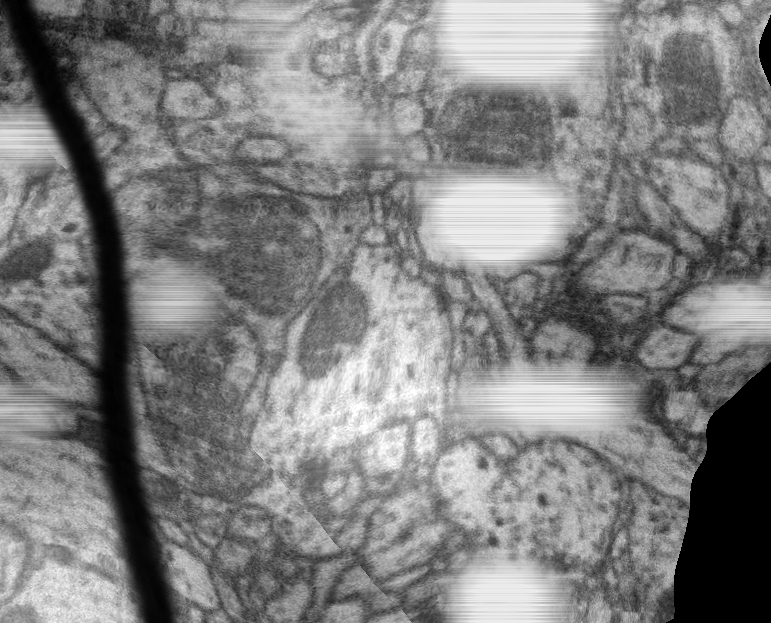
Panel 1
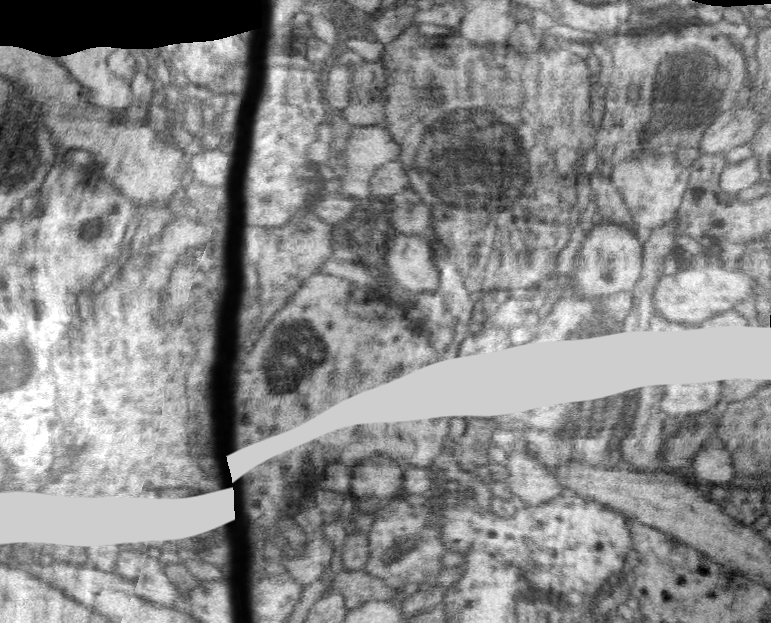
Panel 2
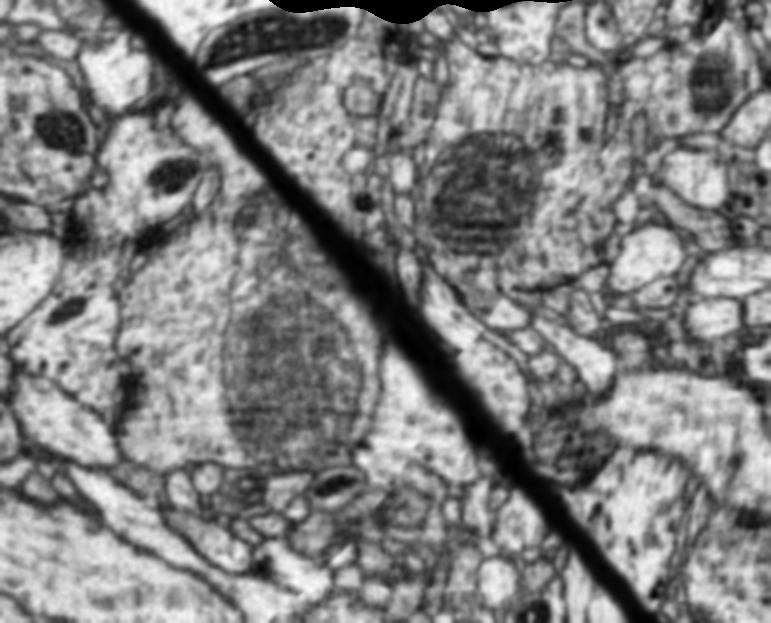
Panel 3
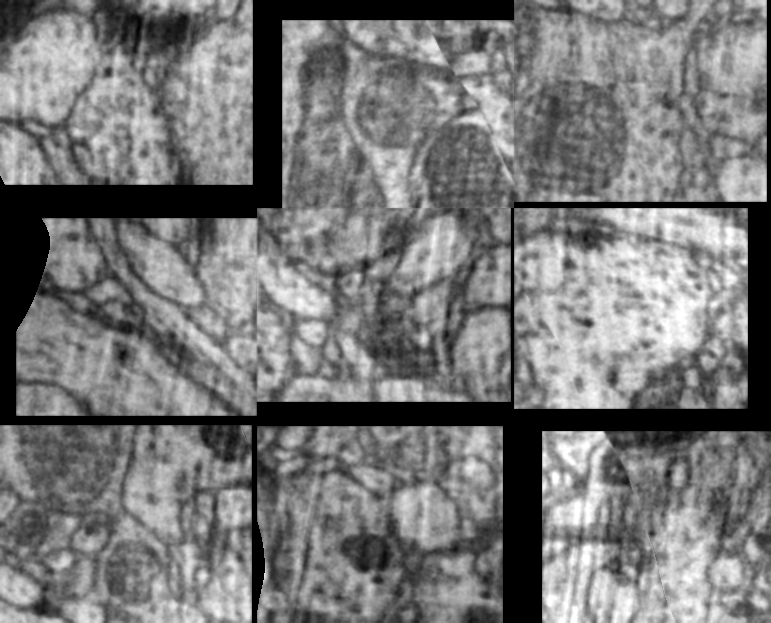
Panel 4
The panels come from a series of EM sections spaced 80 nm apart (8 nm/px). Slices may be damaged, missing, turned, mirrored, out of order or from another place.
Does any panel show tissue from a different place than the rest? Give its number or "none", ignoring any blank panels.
none

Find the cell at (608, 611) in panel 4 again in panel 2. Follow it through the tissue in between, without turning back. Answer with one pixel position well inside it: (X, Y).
(214, 167)

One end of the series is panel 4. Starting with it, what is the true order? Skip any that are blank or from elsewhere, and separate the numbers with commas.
4, 3, 1, 2

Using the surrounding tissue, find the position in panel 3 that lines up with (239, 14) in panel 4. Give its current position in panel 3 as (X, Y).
(214, 211)

